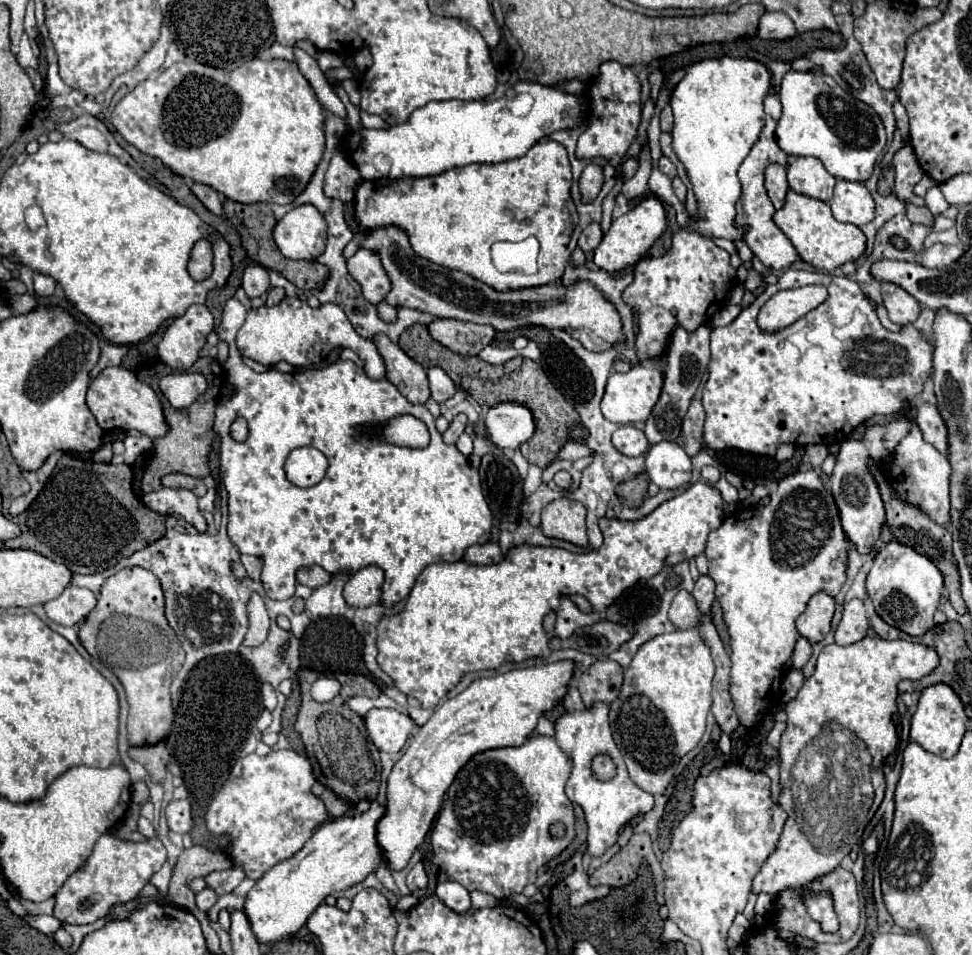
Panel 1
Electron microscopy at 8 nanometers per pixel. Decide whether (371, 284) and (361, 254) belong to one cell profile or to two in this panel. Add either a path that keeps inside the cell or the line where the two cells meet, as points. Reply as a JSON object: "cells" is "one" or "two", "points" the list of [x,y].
{"cells":"one","points":[[380,276]]}

